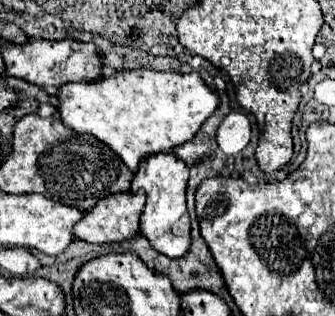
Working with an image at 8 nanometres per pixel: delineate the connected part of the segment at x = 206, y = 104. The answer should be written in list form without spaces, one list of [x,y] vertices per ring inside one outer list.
[[[149,68],[121,70],[93,82],[69,82],[59,88],[57,112],[75,132],[93,134],[107,144],[131,172],[141,158],[169,152],[191,140],[201,124],[215,112],[219,96],[201,80],[197,72],[159,72]]]

